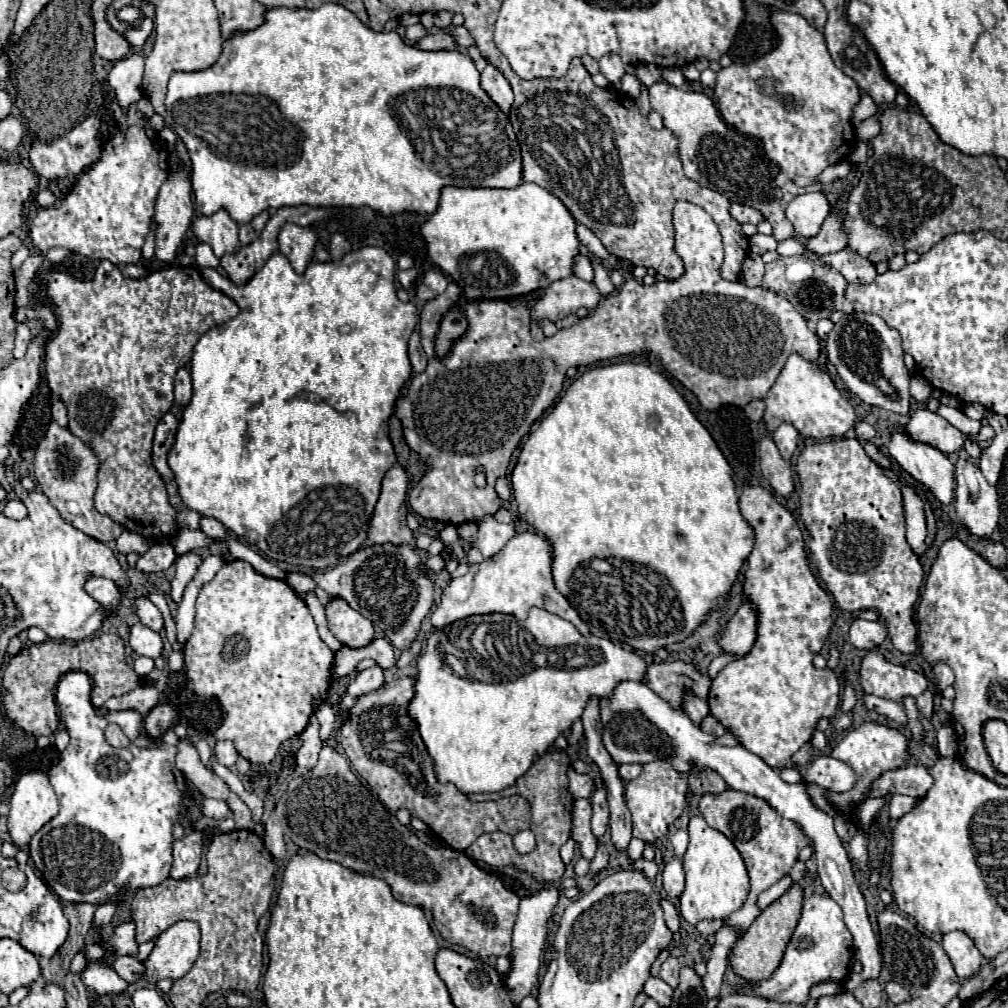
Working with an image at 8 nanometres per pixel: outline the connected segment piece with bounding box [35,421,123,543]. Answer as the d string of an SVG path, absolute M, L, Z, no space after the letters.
M55 421L49 425L47 435L37 447L35 455L35 479L49 503L59 511L59 515L69 521L75 529L99 539L103 543L117 539L123 531L113 519L101 515L93 507L93 493L97 487L97 457L91 449L85 449L85 443L79 437L73 437L69 429L59 427Z

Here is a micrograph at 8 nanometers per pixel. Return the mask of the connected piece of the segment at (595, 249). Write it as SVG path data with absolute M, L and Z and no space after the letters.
M577 225L577 235L581 237L581 243L597 257L597 259L601 259L601 261L605 261L607 257L609 257L609 253L607 253L607 249L603 247L603 243L595 237L595 233L591 231L591 229L587 229L585 225Z

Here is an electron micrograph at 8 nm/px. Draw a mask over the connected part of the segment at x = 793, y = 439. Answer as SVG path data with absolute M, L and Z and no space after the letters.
M781 423L775 433L773 433L773 441L777 445L777 449L781 451L781 455L785 457L785 461L791 459L791 455L795 453L797 449L797 441L799 441L799 433L793 425L789 423Z

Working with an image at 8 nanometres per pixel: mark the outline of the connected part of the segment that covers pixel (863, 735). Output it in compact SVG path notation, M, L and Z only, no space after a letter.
M863 723L861 727L849 731L841 743L837 743L831 751L831 757L847 763L855 775L857 775L857 783L851 791L847 793L837 793L827 790L827 799L833 803L833 807L837 807L837 811L841 811L853 825L857 825L857 815L855 815L855 807L861 805L861 801L865 799L867 791L871 789L873 781L887 773L887 771L893 771L893 769L899 769L903 767L903 763L907 761L907 737L897 731L897 729L891 729L887 725L881 725L881 723Z

